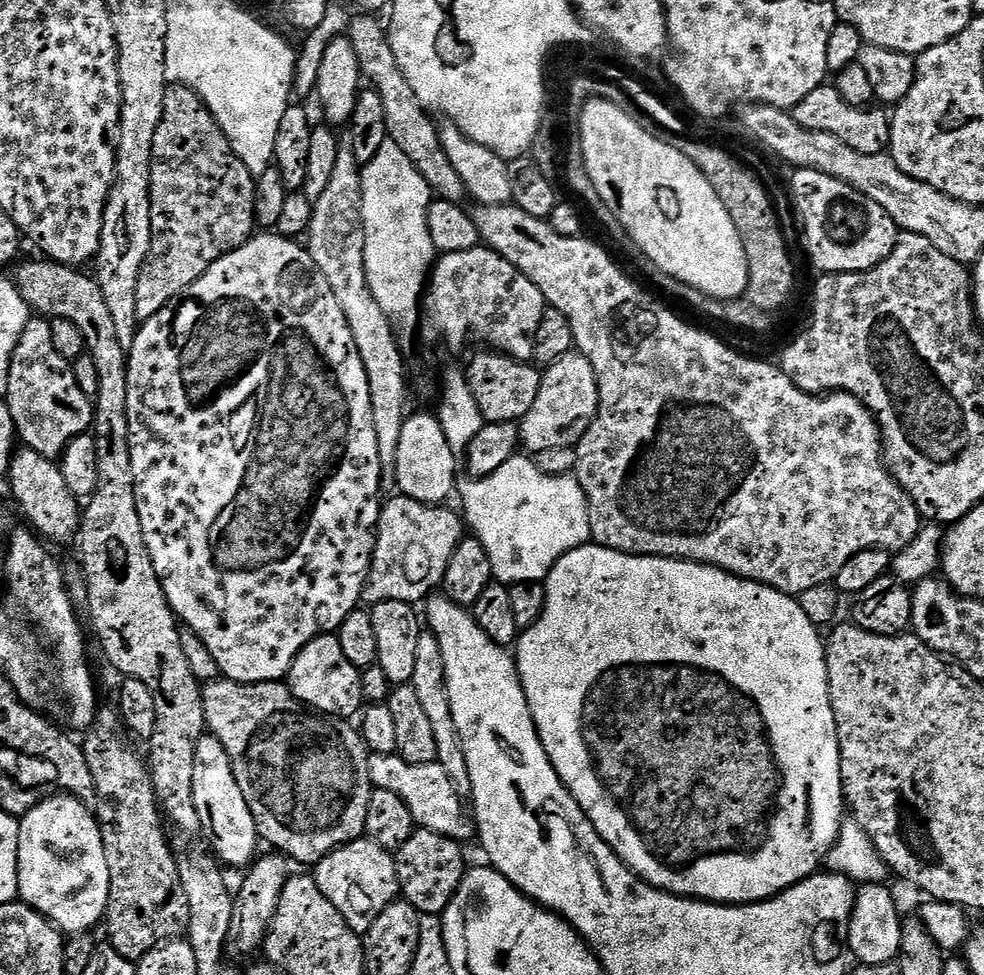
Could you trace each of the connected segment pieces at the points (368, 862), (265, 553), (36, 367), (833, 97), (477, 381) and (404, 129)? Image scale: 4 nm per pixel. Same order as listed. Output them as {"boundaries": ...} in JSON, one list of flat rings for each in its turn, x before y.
{"boundaries":[[[361,838,336,848,314,866,316,885,334,902,346,922,357,930,367,929,386,906,395,904,401,895,395,855,372,838]],[[268,230,268,231,265,231,265,232,264,232,264,233,263,233,263,234,256,234,256,235,253,235,253,237,252,237,252,239,250,239,250,240,247,240,247,241,246,241,246,242,245,242,245,243,244,243,244,244,243,244,243,245,242,245,242,247,241,247,241,248,239,248,239,249,238,249,238,250,234,250,234,251,233,251,233,252,231,252,231,253,230,253,230,254,226,254,226,255,225,255,225,256,223,256,223,257,222,257,222,258,218,258,218,262,214,262,214,263,213,263,213,264,212,264,212,265,211,265,211,266,209,266,209,268,208,268,208,269,207,269,207,270,206,270,206,274,202,274,202,278,198,278,198,282,194,282,194,286,190,286,190,287,189,287,189,288,188,288,188,289,187,289,187,290,186,290,186,291,184,291,184,292,183,292,183,293,182,293,182,294,181,294,181,295,180,295,180,296,179,296,179,298,177,298,177,300,171,300,171,302,169,302,169,303,168,303,168,305,167,305,167,306,165,306,165,308,163,308,163,309,162,309,162,310,161,310,161,312,159,312,159,313,158,313,158,314,154,314,154,318,150,318,150,319,149,319,149,320,146,320,146,321,143,321,143,323,141,323,141,324,140,324,140,325,139,325,139,328,138,328,138,331,137,331,137,334,136,334,136,340,135,340,135,341,134,341,134,343,132,343,132,347,131,347,131,348,129,348,129,349,127,349,127,352,126,352,126,357,127,357,127,360,128,360,128,379,127,379,127,380,128,380,128,389,127,389,127,390,126,390,126,411,127,411,127,412,128,412,128,441,129,441,129,442,130,442,130,466,131,466,131,467,132,467,132,473,133,473,133,474,134,474,134,482,135,482,135,483,136,483,136,501,137,501,137,502,138,502,138,518,142,518,142,534,143,534,143,535,144,535,144,537,145,537,145,538,146,538,146,546,147,546,147,547,148,547,148,549,149,549,149,550,150,550,150,558,151,558,151,559,152,559,152,561,153,561,153,562,154,562,154,570,155,570,155,571,156,571,156,573,157,573,157,574,158,574,158,578,159,578,159,579,160,579,160,585,161,585,161,586,162,586,162,590,163,590,163,591,164,591,164,593,165,593,165,594,166,594,166,598,167,598,167,599,168,599,168,604,169,604,169,605,170,605,170,607,172,607,172,611,173,611,173,612,175,612,175,613,176,613,176,615,177,615,177,617,179,617,179,619,180,619,180,620,181,620,181,621,183,621,183,623,184,623,184,624,185,624,185,625,187,625,187,627,188,627,188,628,189,628,189,629,191,629,191,631,194,631,194,632,196,632,196,633,197,633,197,634,198,634,198,638,202,638,202,642,206,642,206,646,207,646,207,647,208,647,208,649,209,649,209,650,210,650,210,654,214,654,214,658,215,658,215,659,216,659,216,664,217,664,217,666,218,666,218,667,220,667,220,670,221,670,221,673,223,673,223,675,224,675,224,676,225,676,225,677,227,677,227,679,230,679,230,680,237,680,237,682,238,682,238,683,239,683,239,684,264,684,264,683,265,683,265,682,267,682,267,680,275,680,275,681,277,681,277,682,280,682,280,681,283,681,283,680,284,680,284,679,285,679,285,677,287,677,287,675,288,675,288,671,290,671,290,670,291,670,291,669,292,669,292,664,293,664,293,662,294,662,294,661,296,661,296,655,297,655,297,654,298,654,298,653,299,653,299,652,300,652,300,651,301,651,301,650,303,650,303,648,305,648,305,646,306,646,306,645,307,645,307,644,308,644,308,643,310,643,310,641,311,641,311,640,313,640,313,638,314,638,314,637,316,637,316,636,322,636,322,635,325,635,325,634,332,634,332,633,335,633,335,632,336,632,336,631,337,631,337,630,339,630,339,628,340,628,340,627,341,627,341,626,342,626,342,622,343,622,343,621,344,621,344,620,345,620,345,619,346,619,346,617,347,617,347,616,349,616,349,615,350,615,350,614,351,614,351,612,354,612,354,611,357,611,357,608,358,608,358,605,359,605,359,604,356,604,356,603,358,603,358,602,359,602,359,603,361,603,361,600,362,600,362,597,363,597,363,594,364,594,364,590,365,590,365,587,366,587,366,585,367,585,367,583,368,583,368,577,369,577,369,575,370,575,370,573,371,573,371,570,372,570,372,552,373,552,373,551,374,551,374,549,376,549,376,525,377,525,377,524,379,524,379,522,380,522,380,510,381,510,381,507,382,507,382,495,381,495,381,496,380,496,380,459,382,459,382,453,381,453,381,451,380,451,380,447,379,447,379,446,378,446,378,434,377,434,377,433,376,433,376,431,375,431,375,430,374,430,374,418,373,418,373,417,372,417,372,407,371,407,371,406,370,406,370,386,369,386,369,385,368,385,368,379,367,379,367,378,366,378,366,370,365,370,365,369,364,369,364,367,363,367,363,366,362,366,362,358,361,358,361,357,360,357,360,355,359,355,359,354,358,354,358,346,354,346,354,338,353,338,353,337,352,337,352,335,351,335,351,334,350,334,350,326,349,326,349,325,348,325,348,323,347,323,347,322,346,322,346,314,342,314,342,306,341,306,341,305,340,305,340,303,339,303,339,302,338,302,338,298,337,298,337,297,336,297,336,295,335,295,335,294,334,294,334,290,333,290,333,289,332,289,332,287,331,287,331,286,330,286,330,282,326,282,326,278,325,278,325,277,324,277,324,276,323,276,323,275,322,275,322,273,321,273,321,272,320,272,320,267,318,267,318,266,317,266,317,265,316,265,316,263,315,263,315,262,314,262,314,258,313,258,313,257,312,257,312,256,311,256,311,255,310,255,310,254,309,254,309,252,308,252,308,250,307,250,307,247,305,247,305,245,304,245,304,244,303,244,303,243,300,243,300,244,295,244,295,242,294,242,294,241,292,241,292,240,287,240,287,238,286,238,286,237,284,237,284,236,275,236,275,235,276,235,276,234,277,234,277,233,276,233,276,232,275,232,275,231,272,231,272,230]],[[40,318,29,319,26,330,12,355,6,399,10,406,10,414,14,418,19,443,23,447,42,454,48,460,59,461,60,455,64,453,69,442,76,436,85,435,93,427,94,404,89,393,88,396,84,393,75,367,71,370,66,370,66,367,52,368,54,348,50,348,50,344,54,344,54,338,51,332,40,332]],[[834,86,810,90,810,94,806,94,806,98,802,98,802,102,798,102,798,106,790,111,798,126,818,134,834,134,834,138,846,142,850,150,858,150,858,154,885,154,889,151,892,142,892,121,889,113,880,106,850,106,850,102,846,102,846,98,842,98,842,94,838,94]],[[495,350,480,351,484,352,478,353,466,367,466,379,482,418,490,424,517,423,534,406,534,398,538,398,541,369,535,363,513,360]],[[355,13,349,19,346,35,358,57,361,77,367,83,372,82,378,92,377,99,386,114,388,139,396,143,398,150,402,150,402,154,406,154,410,162,414,162,418,174,426,178,429,189,437,197,459,201,462,196,462,185,458,178,458,170,454,170,454,166,450,166,450,158,446,158,438,124,431,120,433,117,425,110,413,88,406,82,397,59,394,58,385,27,372,16]]]}

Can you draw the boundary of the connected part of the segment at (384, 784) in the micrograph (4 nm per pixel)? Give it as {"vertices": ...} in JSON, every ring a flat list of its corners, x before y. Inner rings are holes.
{"vertices":[[399,754,373,755,368,762,369,777,377,789,392,792,410,810,413,821,426,830,434,830,443,836,459,837,464,828,462,798,450,782,450,774,439,762,434,764,411,764]]}

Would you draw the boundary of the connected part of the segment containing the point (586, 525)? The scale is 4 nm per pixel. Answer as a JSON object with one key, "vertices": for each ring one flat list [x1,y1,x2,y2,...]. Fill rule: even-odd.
{"vertices":[[523,455,511,456,502,466,498,466,498,470,494,470,494,474,469,479,469,484,464,488,463,519,471,535,480,540,482,546,486,546,493,581,509,586,543,581,548,571,564,555,570,550,581,548,592,538,588,500,575,475,547,476,542,474,542,470,538,470,535,459]]}

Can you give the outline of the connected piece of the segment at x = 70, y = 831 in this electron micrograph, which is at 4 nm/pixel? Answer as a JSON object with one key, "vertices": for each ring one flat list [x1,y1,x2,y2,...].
{"vertices":[[71,794,52,795,56,796,34,805,22,816,18,858,19,899,47,916,61,932,79,934,95,929,95,924,105,919,108,910,110,866,106,862,104,830,97,813,85,801]]}

